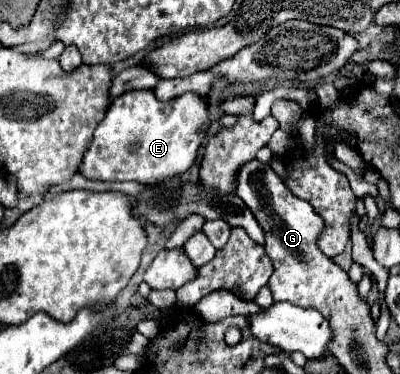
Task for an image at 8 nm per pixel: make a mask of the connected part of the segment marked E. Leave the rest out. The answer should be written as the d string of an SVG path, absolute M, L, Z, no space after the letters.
M149 89L127 91L111 103L107 115L95 129L79 173L95 181L165 181L185 173L193 165L207 127L209 109L199 95L185 93L169 103L161 103Z

